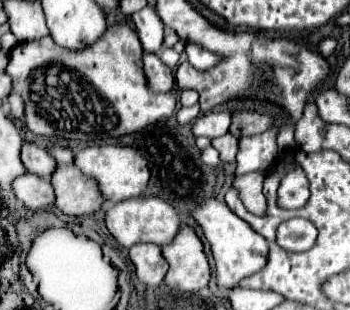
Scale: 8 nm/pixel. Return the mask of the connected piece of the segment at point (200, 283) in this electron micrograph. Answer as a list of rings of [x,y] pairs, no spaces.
[[[182,226],[172,244],[162,248],[170,270],[164,282],[180,292],[198,292],[210,282],[210,264],[204,254],[202,240],[192,226]]]

